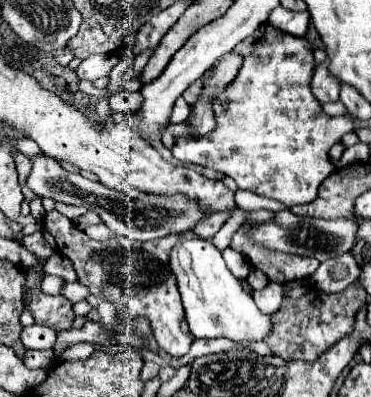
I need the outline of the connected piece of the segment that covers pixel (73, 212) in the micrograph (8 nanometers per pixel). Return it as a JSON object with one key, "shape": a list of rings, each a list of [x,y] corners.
{"shape":[[[56,203],[56,211],[66,215],[68,219],[78,219],[80,215],[84,215],[84,207],[74,207],[74,205],[64,205],[64,203]]]}

